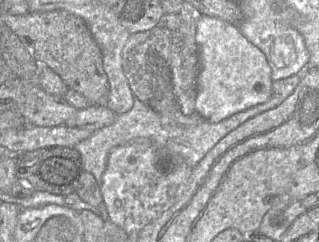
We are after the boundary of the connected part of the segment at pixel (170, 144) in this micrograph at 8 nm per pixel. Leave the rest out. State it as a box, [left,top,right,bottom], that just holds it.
[75,74,302,186]

